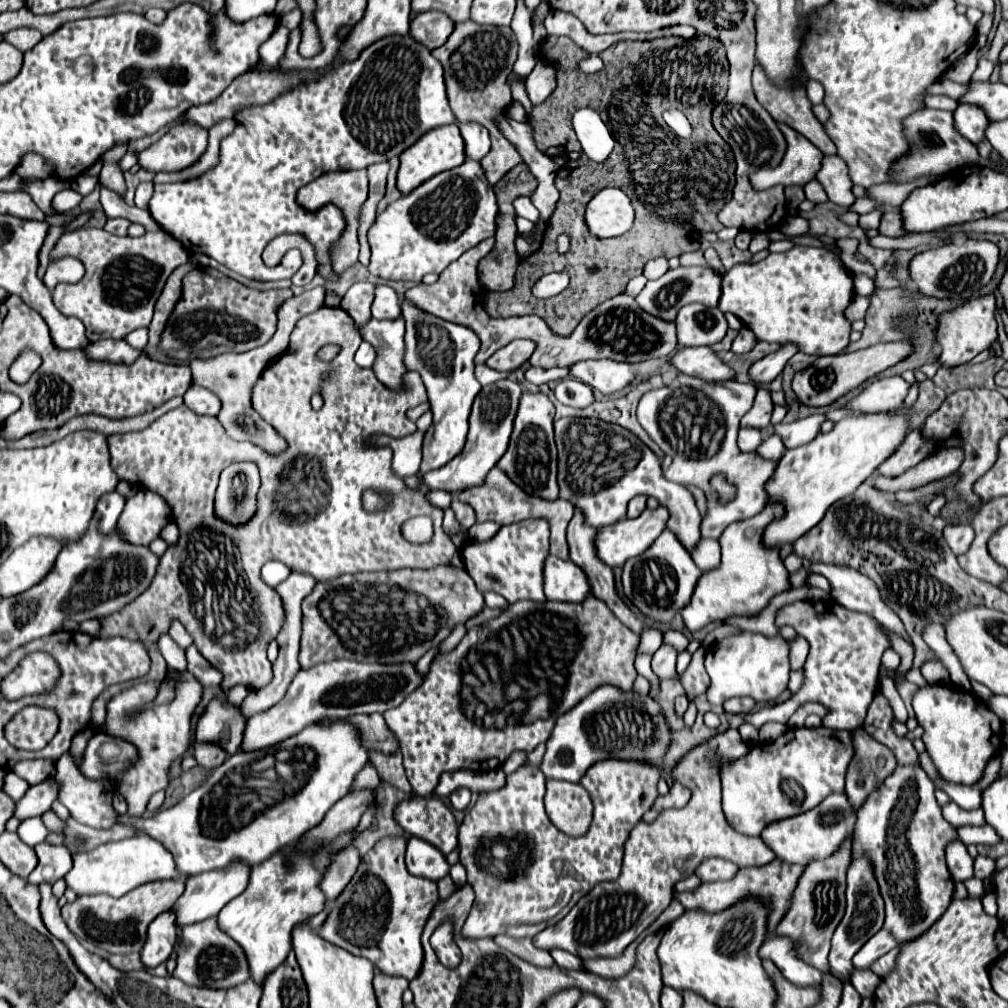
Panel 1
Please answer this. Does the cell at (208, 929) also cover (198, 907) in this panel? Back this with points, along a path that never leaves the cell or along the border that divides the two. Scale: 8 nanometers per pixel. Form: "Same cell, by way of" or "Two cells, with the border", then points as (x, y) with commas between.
Two cells, with the border (180, 927), (193, 925), (194, 923), (202, 922), (207, 918), (218, 917)

